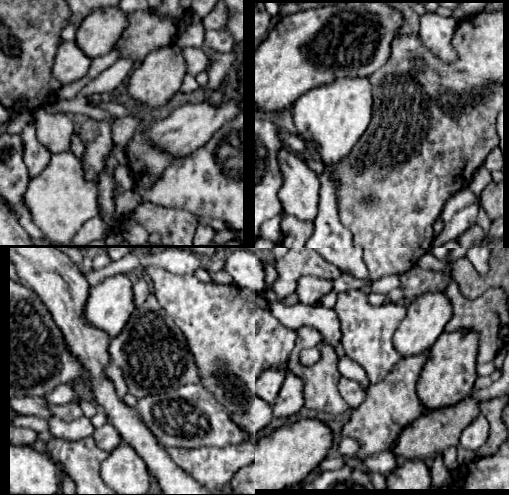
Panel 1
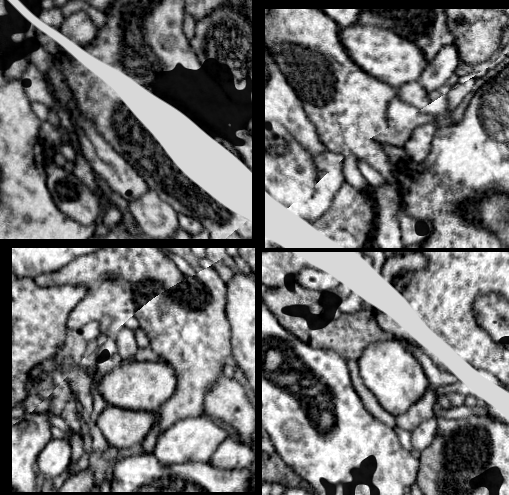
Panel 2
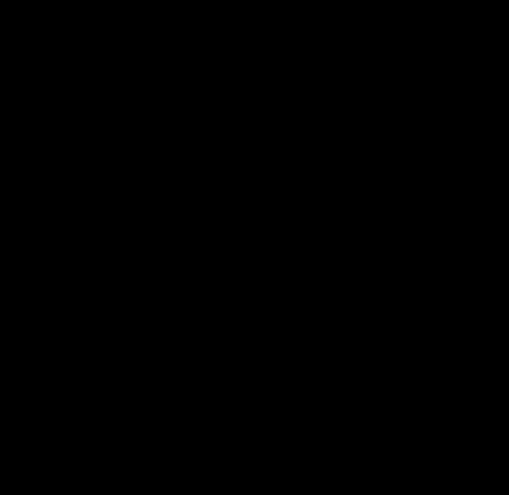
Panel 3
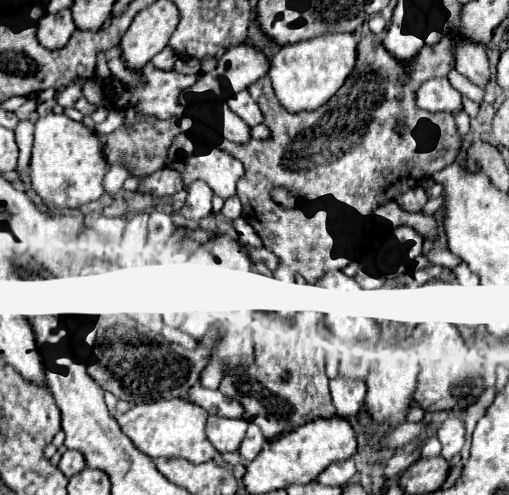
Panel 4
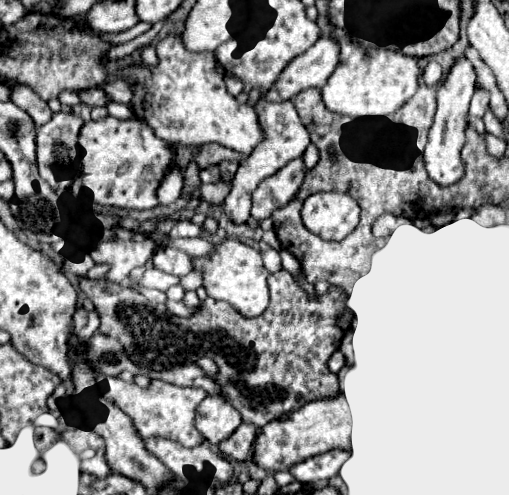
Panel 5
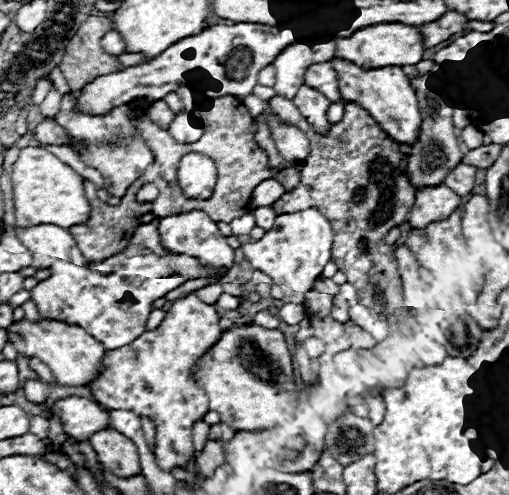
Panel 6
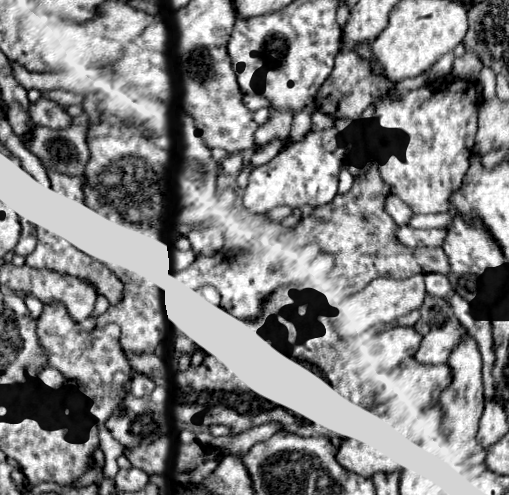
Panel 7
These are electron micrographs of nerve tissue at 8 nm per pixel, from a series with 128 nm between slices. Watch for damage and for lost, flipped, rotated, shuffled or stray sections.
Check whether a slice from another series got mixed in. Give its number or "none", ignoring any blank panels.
2

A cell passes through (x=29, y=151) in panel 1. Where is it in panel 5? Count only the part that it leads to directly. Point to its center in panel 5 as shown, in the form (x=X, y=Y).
(x=60, y=136)

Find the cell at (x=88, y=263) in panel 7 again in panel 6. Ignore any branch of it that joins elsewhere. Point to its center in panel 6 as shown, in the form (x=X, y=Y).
(x=327, y=476)

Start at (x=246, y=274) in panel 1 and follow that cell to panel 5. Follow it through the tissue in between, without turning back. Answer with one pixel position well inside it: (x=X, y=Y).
(x=286, y=138)

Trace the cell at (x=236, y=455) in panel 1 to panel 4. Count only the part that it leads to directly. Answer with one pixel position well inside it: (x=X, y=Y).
(x=207, y=482)

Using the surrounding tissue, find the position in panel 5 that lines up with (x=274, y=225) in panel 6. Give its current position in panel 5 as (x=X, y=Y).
(x=258, y=268)

